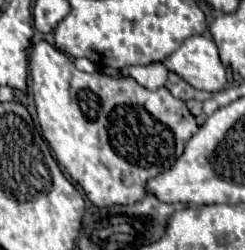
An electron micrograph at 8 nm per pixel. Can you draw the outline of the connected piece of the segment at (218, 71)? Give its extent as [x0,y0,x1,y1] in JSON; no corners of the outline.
[162,37,226,91]

